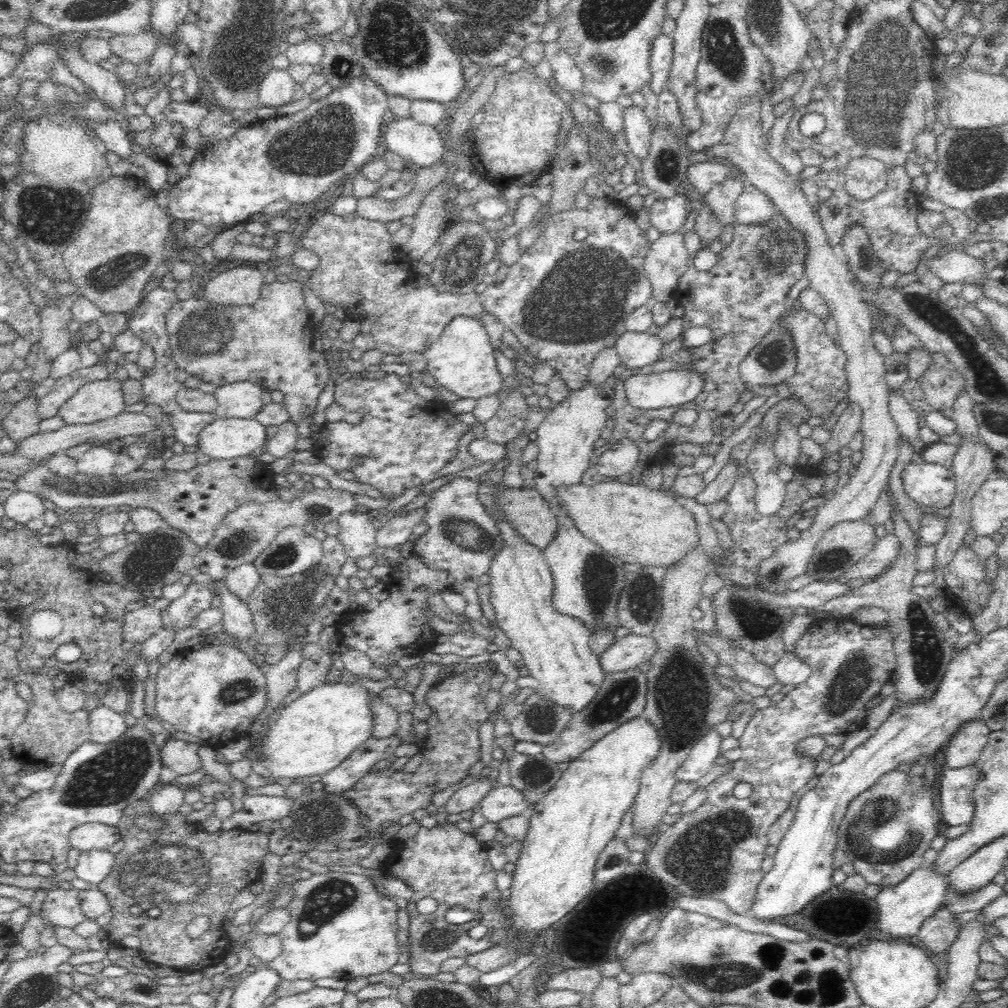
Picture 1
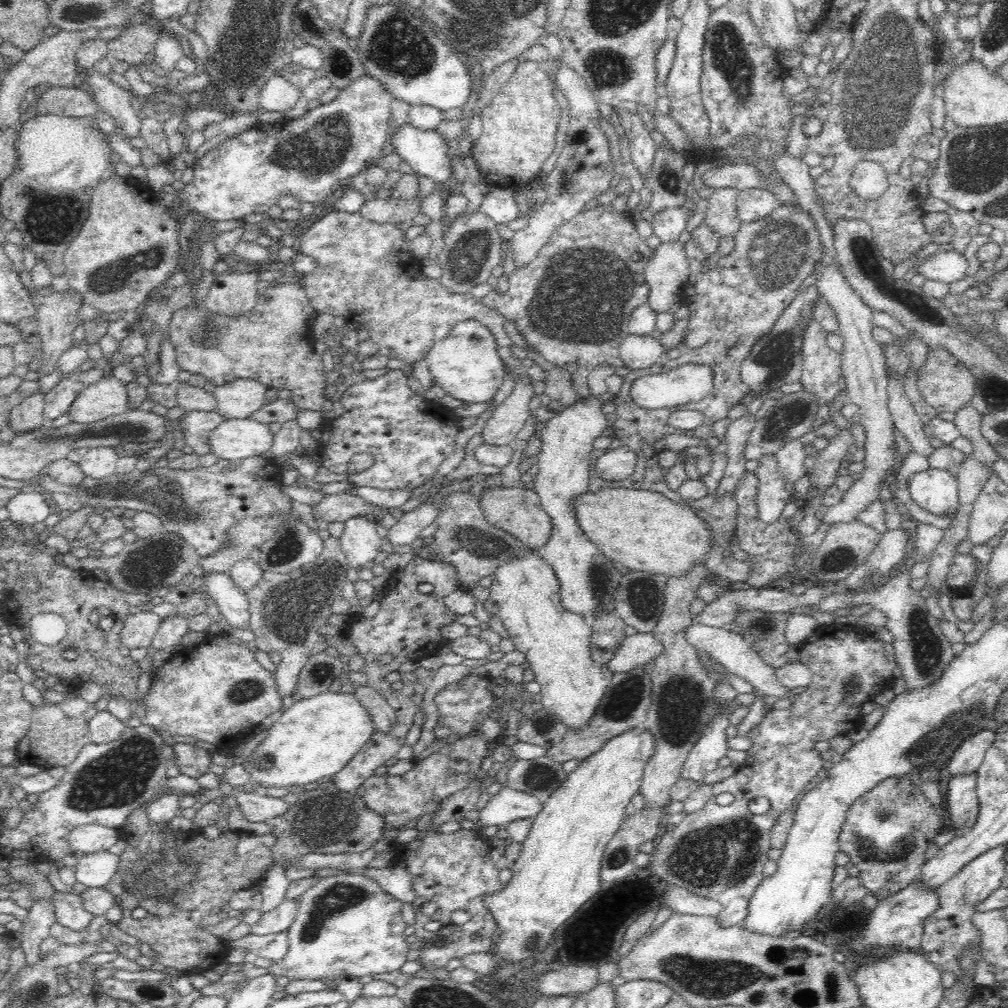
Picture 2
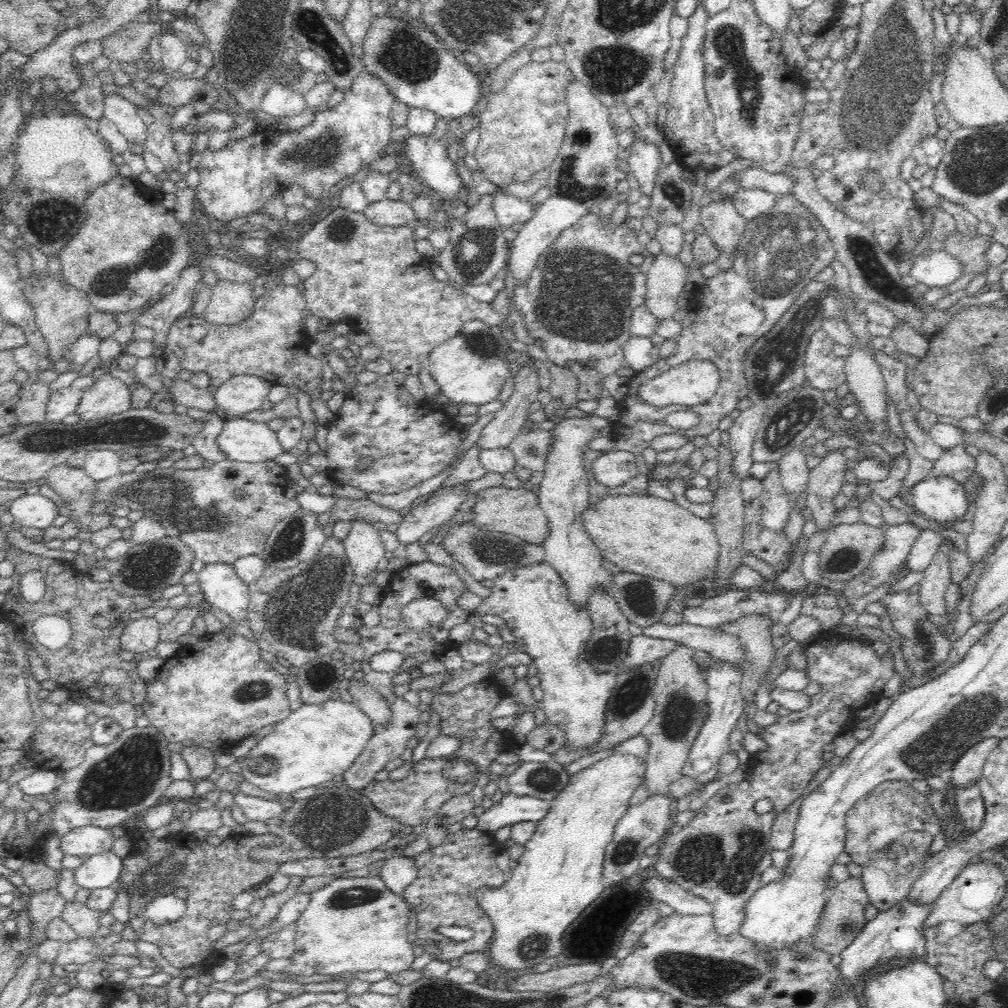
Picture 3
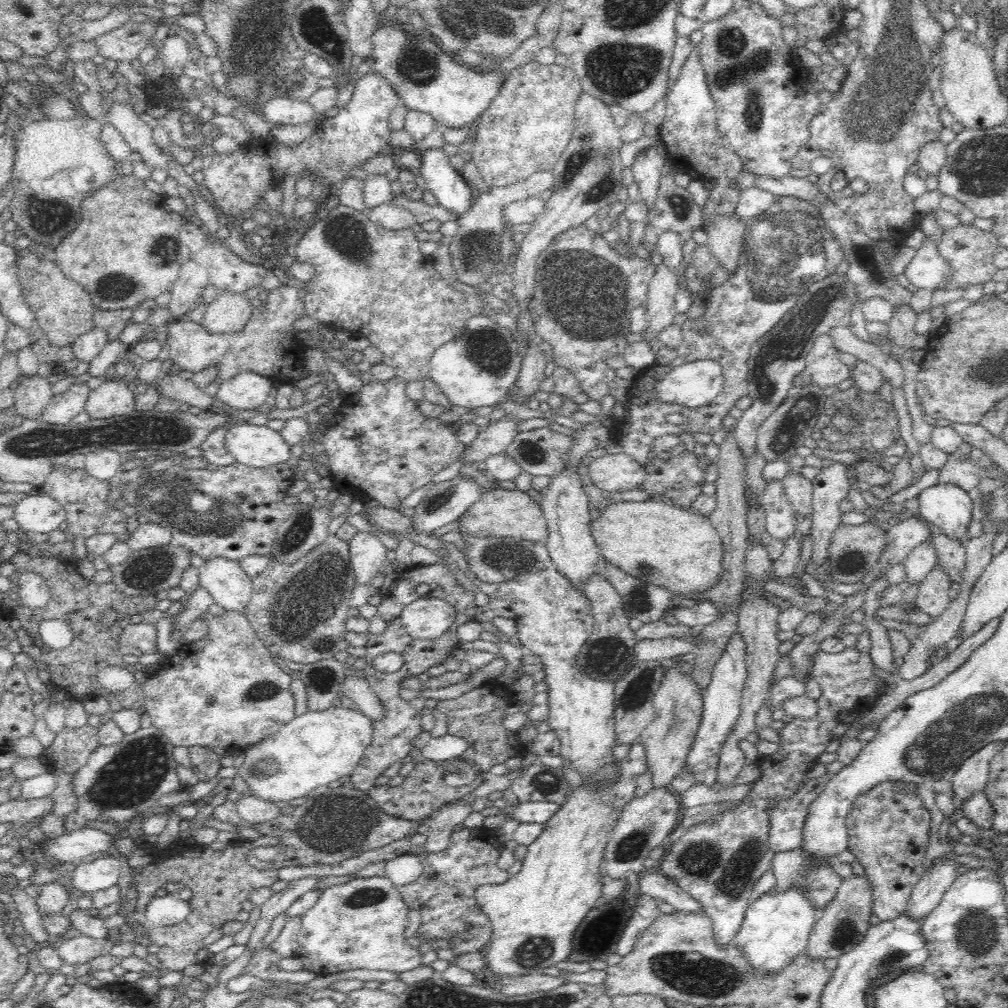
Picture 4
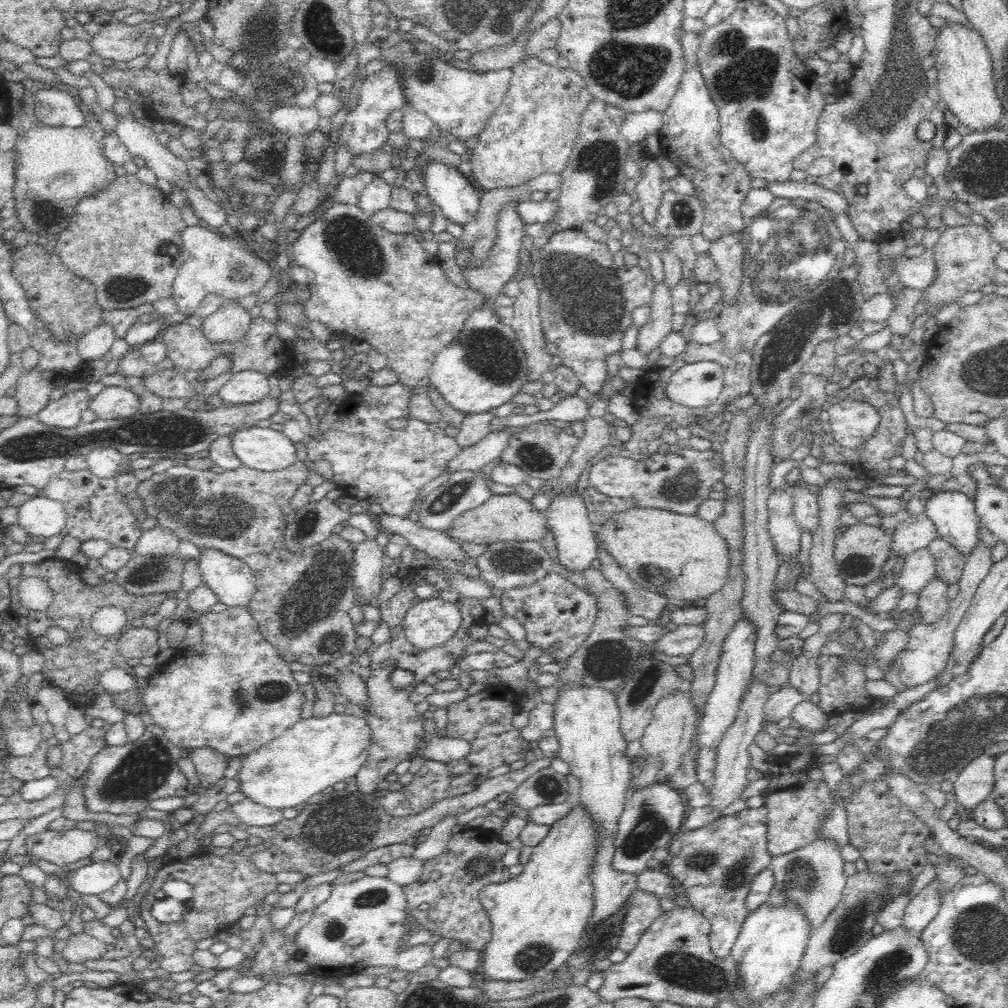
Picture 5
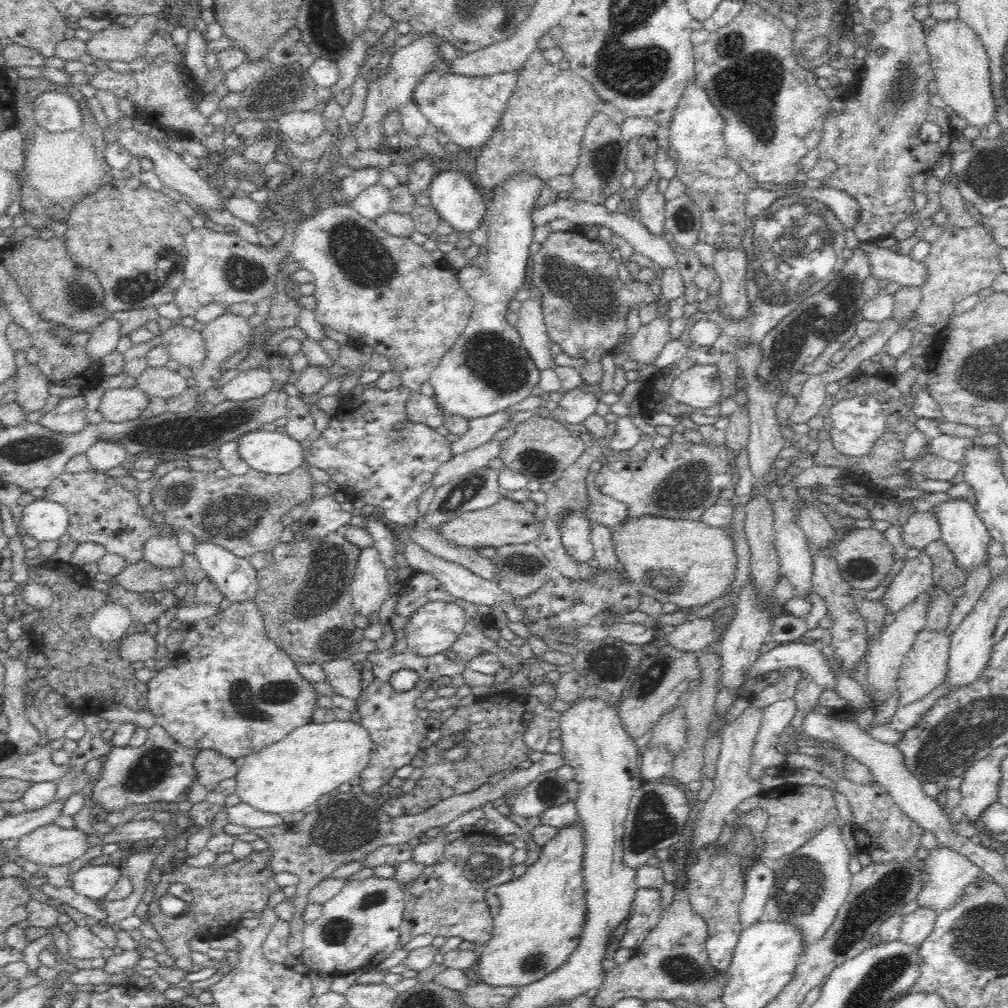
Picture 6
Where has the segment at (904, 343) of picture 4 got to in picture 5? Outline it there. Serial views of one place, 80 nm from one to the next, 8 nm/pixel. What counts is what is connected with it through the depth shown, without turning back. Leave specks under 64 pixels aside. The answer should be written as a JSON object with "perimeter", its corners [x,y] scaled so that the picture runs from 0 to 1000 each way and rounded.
{"perimeter":[[[895,287],[887,296],[887,307],[879,321],[884,325],[886,331],[901,331],[907,320],[908,307],[916,298],[916,288]]]}

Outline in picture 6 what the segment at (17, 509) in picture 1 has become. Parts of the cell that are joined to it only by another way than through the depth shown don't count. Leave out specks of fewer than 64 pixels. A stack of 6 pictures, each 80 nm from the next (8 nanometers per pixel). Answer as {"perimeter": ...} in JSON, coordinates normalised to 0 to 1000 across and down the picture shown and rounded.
{"perimeter":[[[36,495],[23,504],[19,521],[21,528],[31,532],[36,538],[58,537],[66,530],[68,508],[62,502],[44,495]]]}

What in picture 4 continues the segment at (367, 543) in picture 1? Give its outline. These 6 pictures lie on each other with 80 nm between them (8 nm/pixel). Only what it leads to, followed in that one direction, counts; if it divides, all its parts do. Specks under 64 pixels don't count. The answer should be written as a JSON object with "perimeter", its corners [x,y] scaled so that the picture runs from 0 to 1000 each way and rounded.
{"perimeter":[[[356,529],[346,537],[347,560],[351,568],[351,577],[353,580],[369,583],[367,578],[378,568],[382,560],[384,560],[383,550],[385,545],[379,540],[375,533],[367,529]]]}

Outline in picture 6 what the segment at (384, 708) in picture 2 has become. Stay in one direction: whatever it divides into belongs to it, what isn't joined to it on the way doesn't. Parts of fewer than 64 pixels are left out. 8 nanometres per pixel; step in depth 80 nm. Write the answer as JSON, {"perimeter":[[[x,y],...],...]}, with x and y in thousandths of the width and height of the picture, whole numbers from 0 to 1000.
{"perimeter":[[[347,654],[327,655],[317,661],[333,689],[353,695],[360,688],[359,670]]]}

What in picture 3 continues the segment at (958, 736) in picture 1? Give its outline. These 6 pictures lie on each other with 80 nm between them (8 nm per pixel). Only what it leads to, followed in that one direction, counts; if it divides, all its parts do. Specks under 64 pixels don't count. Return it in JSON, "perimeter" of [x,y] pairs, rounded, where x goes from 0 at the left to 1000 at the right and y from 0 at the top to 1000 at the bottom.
{"perimeter":[[[979,732],[968,737],[966,741],[962,741],[944,763],[942,784],[956,784],[972,778],[979,752],[992,735],[989,732]]]}

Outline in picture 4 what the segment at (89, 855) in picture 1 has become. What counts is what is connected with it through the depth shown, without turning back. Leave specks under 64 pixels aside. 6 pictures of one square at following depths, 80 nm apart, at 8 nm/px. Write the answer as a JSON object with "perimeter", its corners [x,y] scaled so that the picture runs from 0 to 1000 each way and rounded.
{"perimeter":[[[111,846],[91,855],[76,856],[70,871],[67,872],[69,882],[78,887],[94,886],[115,879],[119,856],[117,848]]]}

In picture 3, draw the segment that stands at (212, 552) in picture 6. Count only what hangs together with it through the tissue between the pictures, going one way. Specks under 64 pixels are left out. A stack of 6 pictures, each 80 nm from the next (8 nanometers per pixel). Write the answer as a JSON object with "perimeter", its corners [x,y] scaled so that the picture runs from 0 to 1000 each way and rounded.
{"perimeter":[[[212,558],[205,560],[195,567],[196,579],[199,587],[207,600],[214,601],[222,605],[231,615],[242,615],[245,611],[247,600],[247,579],[244,579],[234,567],[230,560],[222,558]]]}

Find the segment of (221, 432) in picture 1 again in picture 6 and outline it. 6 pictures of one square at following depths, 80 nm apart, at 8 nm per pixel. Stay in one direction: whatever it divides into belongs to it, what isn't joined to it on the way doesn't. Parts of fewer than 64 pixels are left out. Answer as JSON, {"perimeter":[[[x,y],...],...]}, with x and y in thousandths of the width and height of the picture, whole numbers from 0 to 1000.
{"perimeter":[[[253,427],[239,433],[236,439],[236,449],[242,459],[264,470],[289,469],[305,456],[299,439],[284,430]]]}

